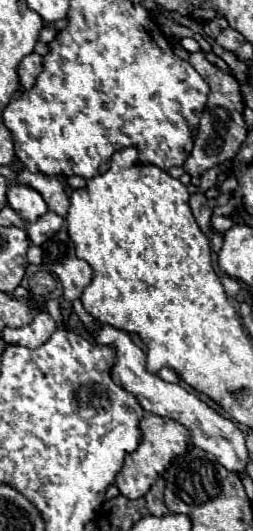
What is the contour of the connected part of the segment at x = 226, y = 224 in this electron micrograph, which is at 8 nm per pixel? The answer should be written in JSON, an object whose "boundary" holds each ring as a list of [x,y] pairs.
{"boundary":[[[214,216],[212,218],[212,226],[214,226],[216,232],[220,232],[222,236],[226,236],[226,232],[234,226],[234,221],[232,217]]]}

